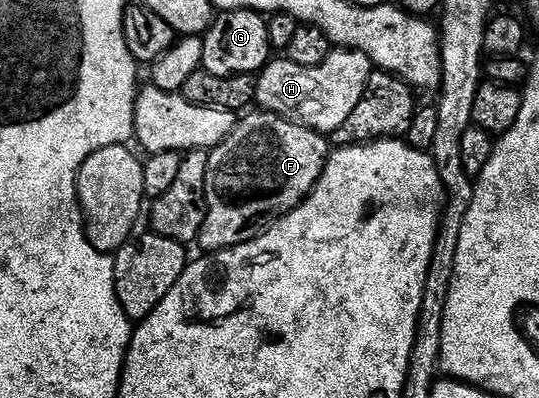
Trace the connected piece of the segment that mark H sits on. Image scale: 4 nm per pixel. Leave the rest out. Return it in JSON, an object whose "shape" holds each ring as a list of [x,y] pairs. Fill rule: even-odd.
{"shape":[[[342,47],[332,51],[325,59],[325,63],[317,67],[301,67],[286,59],[280,59],[280,61],[272,59],[258,74],[259,86],[255,99],[260,110],[276,113],[293,123],[301,123],[305,127],[316,129],[318,133],[333,135],[341,127],[341,123],[345,123],[345,119],[349,119],[349,115],[353,115],[357,103],[361,103],[372,72],[371,60],[364,53]]]}

